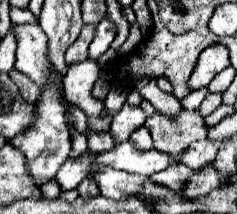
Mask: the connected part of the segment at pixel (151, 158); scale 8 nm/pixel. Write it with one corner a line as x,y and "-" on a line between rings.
131,140
115,146
109,152
103,152
95,158
93,168
117,168
117,170
129,170
133,174
145,174
149,176
153,172
161,172
169,166
169,156
161,154
157,150
151,152
139,152
135,146
131,146

